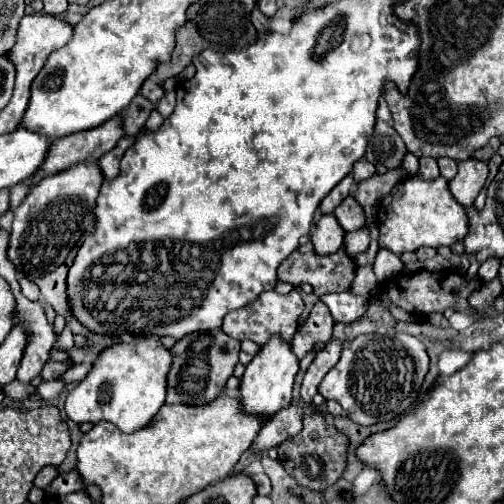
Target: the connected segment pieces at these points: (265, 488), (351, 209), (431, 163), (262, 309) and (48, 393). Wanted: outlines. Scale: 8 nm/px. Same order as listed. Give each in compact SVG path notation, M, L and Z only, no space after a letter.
M247 474L253 482L255 482L255 488L257 488L257 494L263 494L267 496L271 492L271 482L265 474Z
M347 196L333 212L333 216L337 218L337 222L341 224L343 230L357 230L365 224L365 214L363 208L357 204L357 200L353 196Z
M419 158L419 176L425 180L439 176L439 166L435 158Z
M291 290L285 296L279 296L277 292L263 292L263 296L259 296L259 300L253 300L251 304L245 304L243 308L229 312L223 320L223 332L227 332L229 336L237 338L237 340L253 340L255 344L267 344L267 340L271 340L273 336L279 336L285 342L293 340L293 334L297 330L297 322L299 322L299 314L303 310L303 300L299 296L297 290Z
M43 380L43 382L37 386L37 392L43 396L43 400L49 400L49 398L55 398L63 388L65 388L65 384L59 382L59 380L51 380L51 382Z

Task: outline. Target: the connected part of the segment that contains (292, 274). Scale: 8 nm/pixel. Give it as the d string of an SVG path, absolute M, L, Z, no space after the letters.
M303 244L299 246L295 252L291 252L291 256L287 256L287 260L283 260L283 264L279 264L279 272L277 272L281 282L289 282L293 286L301 286L301 284L311 284L313 292L317 296L329 294L329 292L347 292L351 286L351 280L355 276L355 262L345 254L345 250L337 250L335 254L327 254L325 258L315 254L313 244Z

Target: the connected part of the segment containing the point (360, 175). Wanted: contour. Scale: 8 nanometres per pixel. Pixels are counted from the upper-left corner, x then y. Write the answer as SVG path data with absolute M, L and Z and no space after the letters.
M359 160L359 162L353 164L353 176L355 176L357 182L365 180L365 178L371 178L373 174L375 174L375 166L367 160Z

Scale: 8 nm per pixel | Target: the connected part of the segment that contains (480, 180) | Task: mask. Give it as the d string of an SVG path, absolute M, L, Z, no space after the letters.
M475 158L463 160L459 162L459 172L449 182L449 192L463 208L469 208L475 202L479 190L483 188L487 174L489 174L489 168L485 162Z

